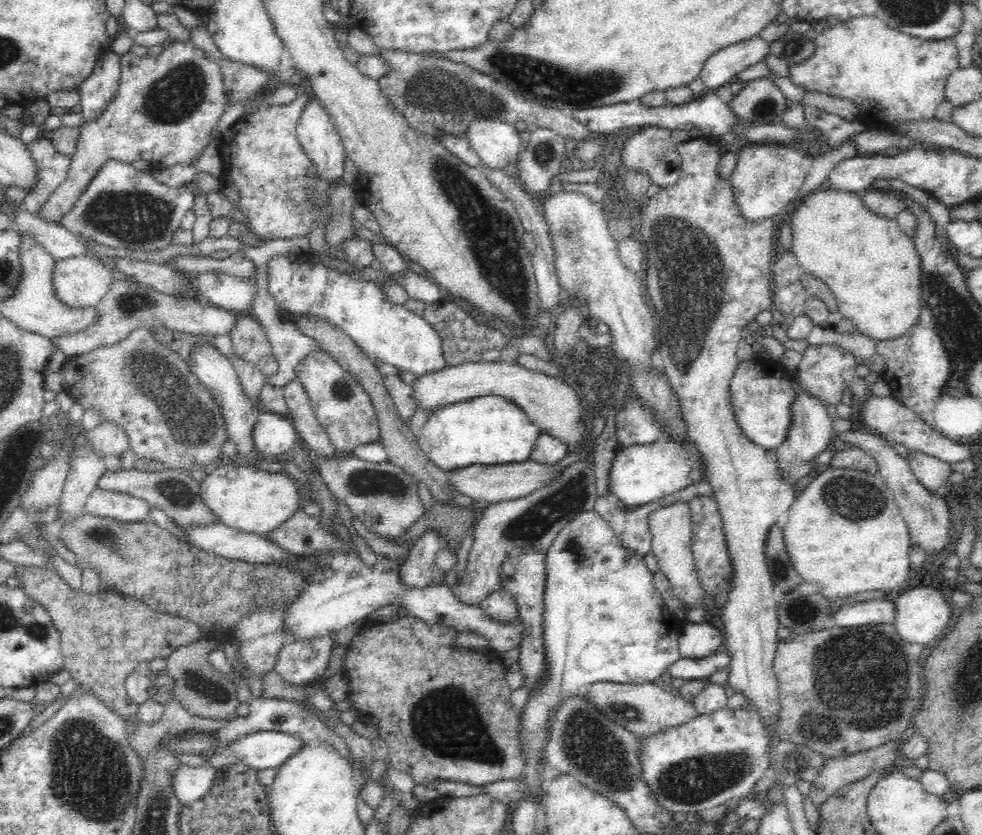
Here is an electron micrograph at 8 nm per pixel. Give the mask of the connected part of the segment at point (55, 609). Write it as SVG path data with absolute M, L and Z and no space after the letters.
M15 566L12 576L16 578L20 589L42 605L58 629L65 668L71 678L83 688L92 690L110 710L123 718L135 716L138 703L132 702L125 689L125 680L132 671L136 670L139 662L151 661L155 658L170 656L176 648L186 646L204 638L198 625L180 617L160 611L154 611L146 603L134 598L124 597L112 590L100 589L97 593L87 594L74 591L68 583L52 569L34 566Z

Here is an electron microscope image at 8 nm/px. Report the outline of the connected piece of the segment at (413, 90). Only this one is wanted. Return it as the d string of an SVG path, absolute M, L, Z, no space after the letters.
M378 47L378 52L386 63L389 72L378 78L378 87L396 112L406 117L408 127L422 134L440 138L444 134L466 139L466 131L473 120L479 118L500 119L514 125L519 120L530 128L544 127L553 130L567 139L576 142L591 141L593 135L584 125L572 119L568 112L536 105L524 99L502 83L473 70L465 64L432 53L414 53L398 49Z

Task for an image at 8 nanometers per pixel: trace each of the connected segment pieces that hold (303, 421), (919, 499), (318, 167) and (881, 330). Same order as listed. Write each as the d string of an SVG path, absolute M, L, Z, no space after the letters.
M292 379L288 384L282 387L283 396L285 399L286 415L293 422L294 428L297 430L299 438L304 441L304 445L309 449L315 450L317 454L321 454L322 456L333 456L333 458L338 458L338 453L334 445L330 443L330 439L328 438L328 433L320 426L318 419L314 415L312 411L308 396L304 387L300 382Z
M868 427L862 428L858 434L854 434L854 442L847 442L846 445L847 447L858 446L858 448L874 454L873 457L879 464L878 474L887 482L903 519L908 525L909 537L911 541L914 541L914 545L922 547L926 554L944 550L946 542L950 540L950 530L952 530L948 517L948 502L944 499L944 493L932 493L922 486L914 476L908 461L898 455L884 437L872 433Z
M308 96L306 99L308 99L308 102L306 102L306 106L303 106L304 110L302 110L297 124L297 139L304 152L313 162L313 174L319 176L324 183L332 182L332 180L333 182L338 182L338 180L342 180L344 159L346 158L344 145L324 105L316 97Z
M829 188L825 191L819 189L818 191L805 195L801 199L801 203L796 206L792 213L788 225L792 233L792 246L790 252L794 253L801 271L817 280L822 280L822 282L828 286L828 289L838 302L838 310L840 313L842 313L846 319L852 321L854 327L856 327L860 333L878 342L899 338L916 324L918 315L921 311L921 261L919 260L918 251L916 250L913 239L898 226L895 218L886 218L866 208L860 197L860 193L849 193L848 191L839 191Z

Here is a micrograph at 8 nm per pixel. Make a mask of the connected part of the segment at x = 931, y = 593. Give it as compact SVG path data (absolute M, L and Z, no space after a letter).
M913 584L910 587L905 587L900 590L899 593L893 596L894 609L894 629L898 636L910 644L928 644L932 640L936 640L941 637L941 635L946 632L954 619L955 607L951 604L951 601L946 600L942 596L942 592L936 588L918 588L917 584Z

